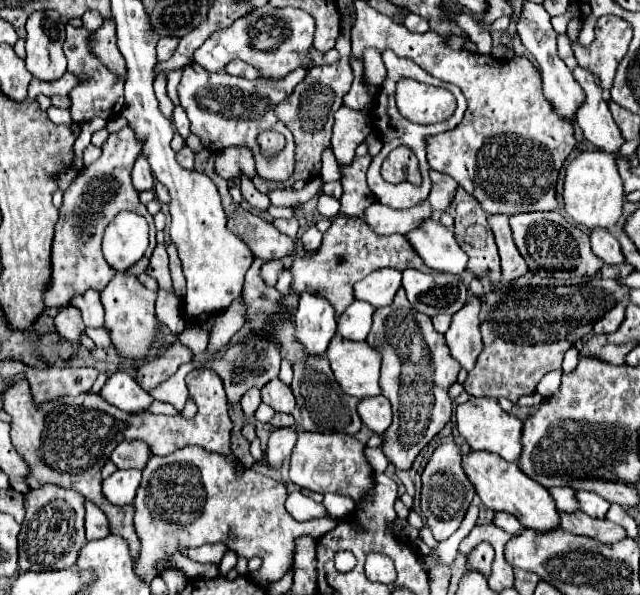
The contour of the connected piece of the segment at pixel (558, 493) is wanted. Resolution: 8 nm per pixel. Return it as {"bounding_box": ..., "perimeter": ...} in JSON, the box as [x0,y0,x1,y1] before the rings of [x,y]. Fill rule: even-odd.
{"bounding_box":[549,487,579,511],"perimeter":[[[551,487],[549,493],[555,499],[557,509],[561,509],[561,511],[577,511],[579,509],[577,499],[575,499],[575,491],[571,491],[569,487]]]}

